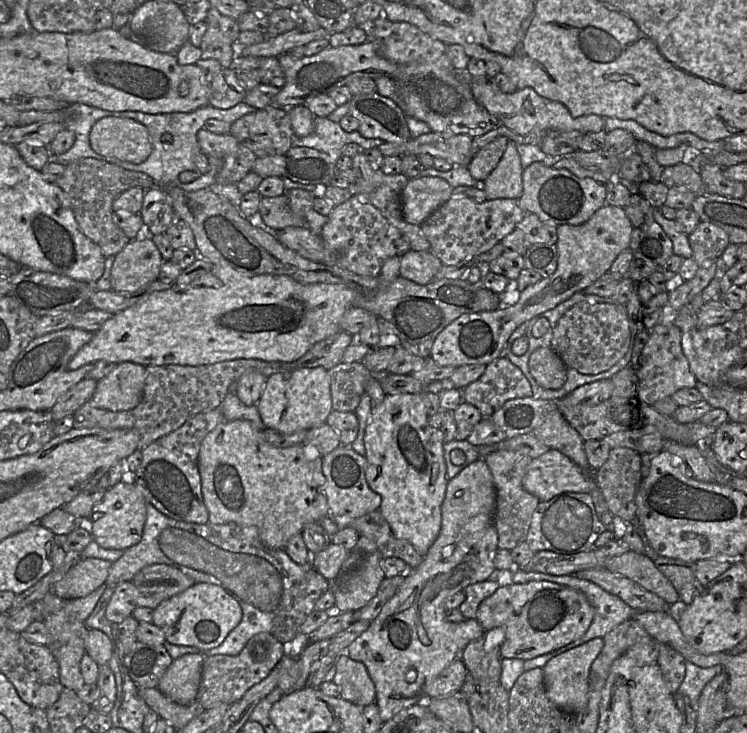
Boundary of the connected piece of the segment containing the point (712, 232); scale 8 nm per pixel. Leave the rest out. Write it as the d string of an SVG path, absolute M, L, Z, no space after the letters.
M701 221L688 235L693 259L701 268L707 268L722 256L730 244L728 234L720 227Z

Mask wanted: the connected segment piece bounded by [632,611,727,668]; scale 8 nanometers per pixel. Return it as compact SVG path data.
M667 611L636 612L632 618L657 642L666 644L680 653L686 661L708 668L726 661L727 653L703 655L697 652L683 636L677 621Z

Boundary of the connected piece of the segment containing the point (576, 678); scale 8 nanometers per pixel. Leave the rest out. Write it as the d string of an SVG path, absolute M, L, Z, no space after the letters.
M594 638L550 659L543 669L544 684L549 700L568 713L581 713L588 704L589 673L593 661L604 646L603 638Z

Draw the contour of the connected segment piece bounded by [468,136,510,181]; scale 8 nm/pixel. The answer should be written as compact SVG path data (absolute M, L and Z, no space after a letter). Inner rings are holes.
M499 136L482 147L468 165L471 176L484 181L500 162L509 141L506 136Z

